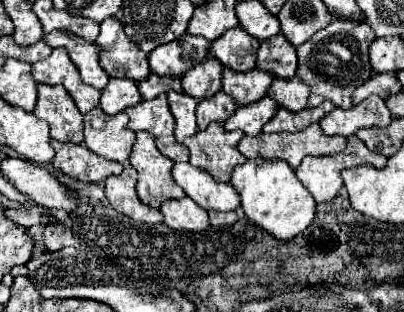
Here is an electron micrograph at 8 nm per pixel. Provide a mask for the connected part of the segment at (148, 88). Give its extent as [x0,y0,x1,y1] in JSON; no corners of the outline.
[137,73,181,99]

